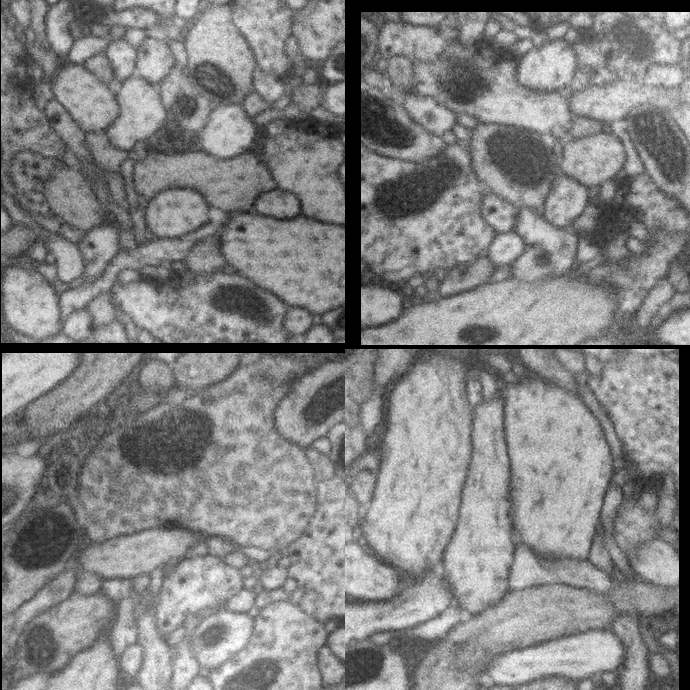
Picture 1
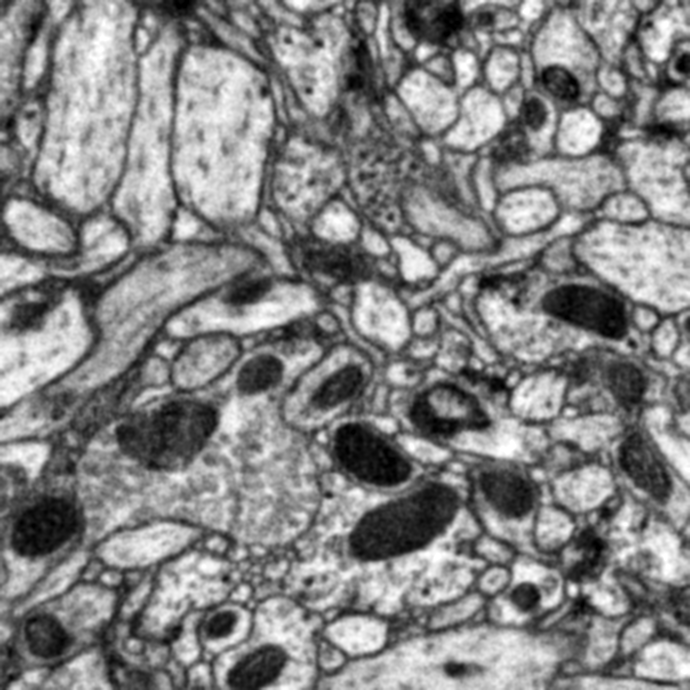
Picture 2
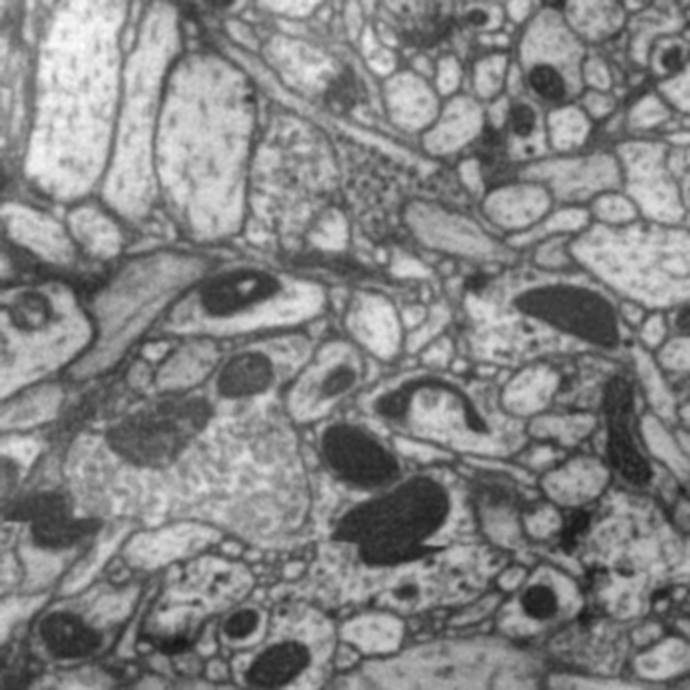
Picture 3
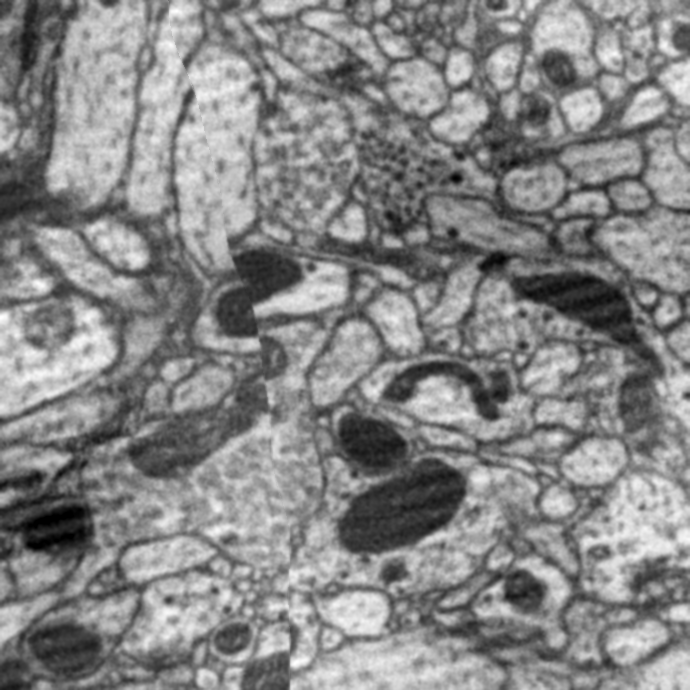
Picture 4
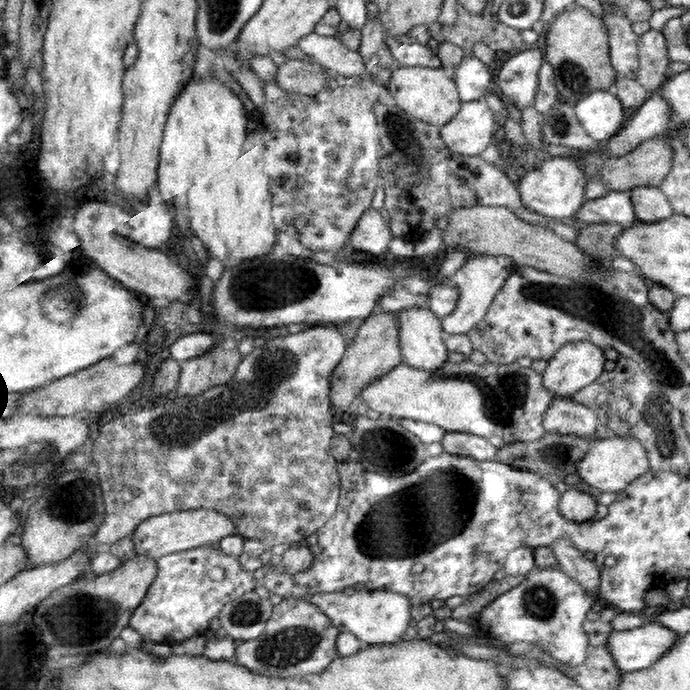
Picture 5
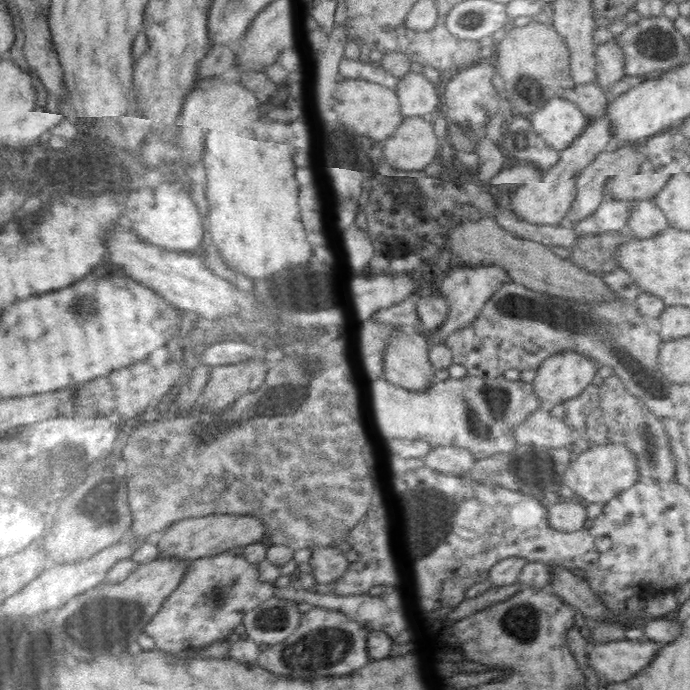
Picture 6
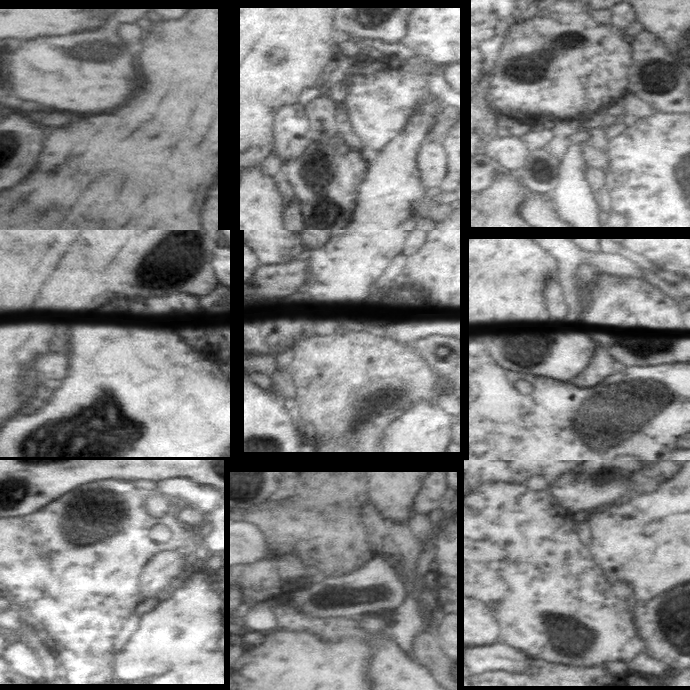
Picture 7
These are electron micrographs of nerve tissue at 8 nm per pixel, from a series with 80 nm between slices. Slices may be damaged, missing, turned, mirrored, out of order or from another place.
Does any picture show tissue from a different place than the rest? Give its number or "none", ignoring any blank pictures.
7

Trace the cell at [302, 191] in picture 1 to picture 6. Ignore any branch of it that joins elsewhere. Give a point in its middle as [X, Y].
[683, 199]

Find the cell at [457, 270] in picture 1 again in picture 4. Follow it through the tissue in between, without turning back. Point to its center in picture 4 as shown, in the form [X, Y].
[452, 599]

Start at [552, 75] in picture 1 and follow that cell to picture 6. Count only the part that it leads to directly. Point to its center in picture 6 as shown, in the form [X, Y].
[564, 375]

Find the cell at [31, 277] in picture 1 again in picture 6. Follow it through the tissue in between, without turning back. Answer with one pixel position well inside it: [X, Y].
[406, 365]

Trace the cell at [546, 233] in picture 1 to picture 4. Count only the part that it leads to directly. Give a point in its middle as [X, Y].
[534, 592]

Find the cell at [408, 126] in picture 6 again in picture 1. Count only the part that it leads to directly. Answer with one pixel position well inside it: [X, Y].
[142, 112]

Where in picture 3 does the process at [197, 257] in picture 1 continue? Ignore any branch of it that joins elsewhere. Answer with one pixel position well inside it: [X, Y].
[552, 255]

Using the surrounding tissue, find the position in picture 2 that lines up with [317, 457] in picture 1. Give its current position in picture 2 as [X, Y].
[315, 450]

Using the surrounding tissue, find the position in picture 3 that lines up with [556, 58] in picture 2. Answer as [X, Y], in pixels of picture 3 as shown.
[542, 57]

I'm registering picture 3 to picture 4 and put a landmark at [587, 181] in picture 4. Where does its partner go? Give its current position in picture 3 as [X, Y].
[575, 196]

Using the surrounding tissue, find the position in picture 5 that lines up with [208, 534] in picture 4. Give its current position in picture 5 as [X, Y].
[218, 509]

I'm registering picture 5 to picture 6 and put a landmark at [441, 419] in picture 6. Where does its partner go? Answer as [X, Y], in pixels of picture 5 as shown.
[460, 404]

